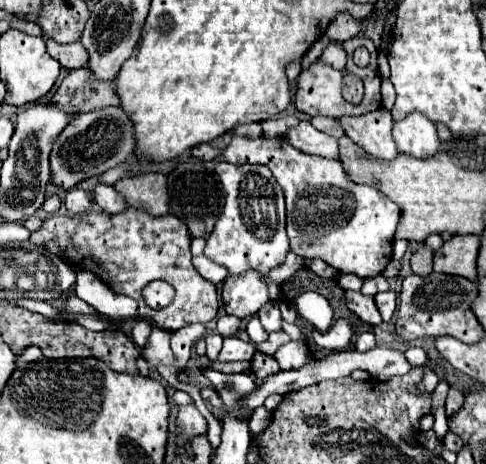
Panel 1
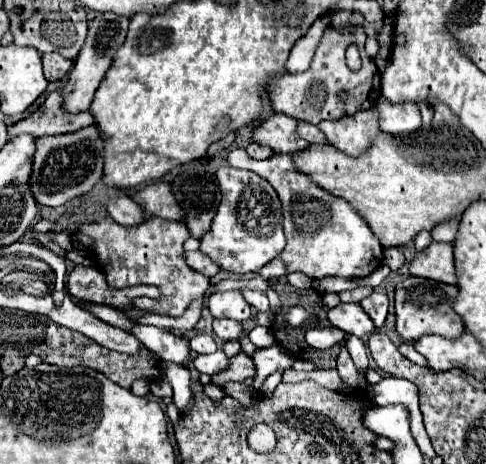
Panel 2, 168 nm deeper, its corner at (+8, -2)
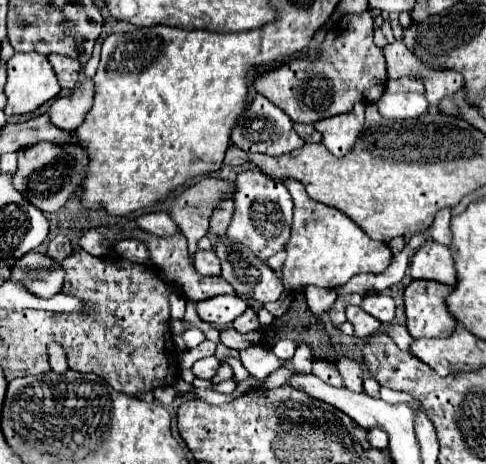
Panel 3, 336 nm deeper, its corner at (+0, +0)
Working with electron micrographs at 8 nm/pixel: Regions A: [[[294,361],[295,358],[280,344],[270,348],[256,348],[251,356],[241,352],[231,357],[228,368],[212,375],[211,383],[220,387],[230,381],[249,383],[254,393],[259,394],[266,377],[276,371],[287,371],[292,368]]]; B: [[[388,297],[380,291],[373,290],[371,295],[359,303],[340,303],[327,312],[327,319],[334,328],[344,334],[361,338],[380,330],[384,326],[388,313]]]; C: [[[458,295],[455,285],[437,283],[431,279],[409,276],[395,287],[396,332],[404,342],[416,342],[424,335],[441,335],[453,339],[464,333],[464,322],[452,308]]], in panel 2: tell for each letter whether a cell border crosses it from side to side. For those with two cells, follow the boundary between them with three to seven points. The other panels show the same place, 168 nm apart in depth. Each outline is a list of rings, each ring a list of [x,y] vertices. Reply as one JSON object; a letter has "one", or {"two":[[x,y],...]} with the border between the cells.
{"A":{"two":[[251,356],[254,372],[249,383]]},"B":{"two":[[359,303],[359,306],[367,314],[375,329]]},"C":"one"}

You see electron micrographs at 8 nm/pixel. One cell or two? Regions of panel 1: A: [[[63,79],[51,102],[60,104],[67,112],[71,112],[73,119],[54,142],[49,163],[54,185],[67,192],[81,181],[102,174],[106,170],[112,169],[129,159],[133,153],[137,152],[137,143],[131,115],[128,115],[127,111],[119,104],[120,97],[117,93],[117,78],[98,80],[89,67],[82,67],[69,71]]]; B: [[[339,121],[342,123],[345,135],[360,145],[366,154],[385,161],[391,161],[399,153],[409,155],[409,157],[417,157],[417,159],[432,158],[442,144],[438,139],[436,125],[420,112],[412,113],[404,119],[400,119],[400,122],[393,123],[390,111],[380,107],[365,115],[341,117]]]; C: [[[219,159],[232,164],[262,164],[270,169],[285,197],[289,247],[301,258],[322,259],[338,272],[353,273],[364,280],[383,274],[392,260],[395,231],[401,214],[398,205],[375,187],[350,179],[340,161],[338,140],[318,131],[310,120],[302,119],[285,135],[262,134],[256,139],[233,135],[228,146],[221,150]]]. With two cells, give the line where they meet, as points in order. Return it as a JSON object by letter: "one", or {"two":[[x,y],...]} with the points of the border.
{"A":{"two":[[119,104],[105,105],[92,110],[81,111],[73,116]]},"B":{"two":[[393,123],[391,130],[392,138],[399,152]]},"C":{"two":[[285,135],[302,152],[339,160]]}}

